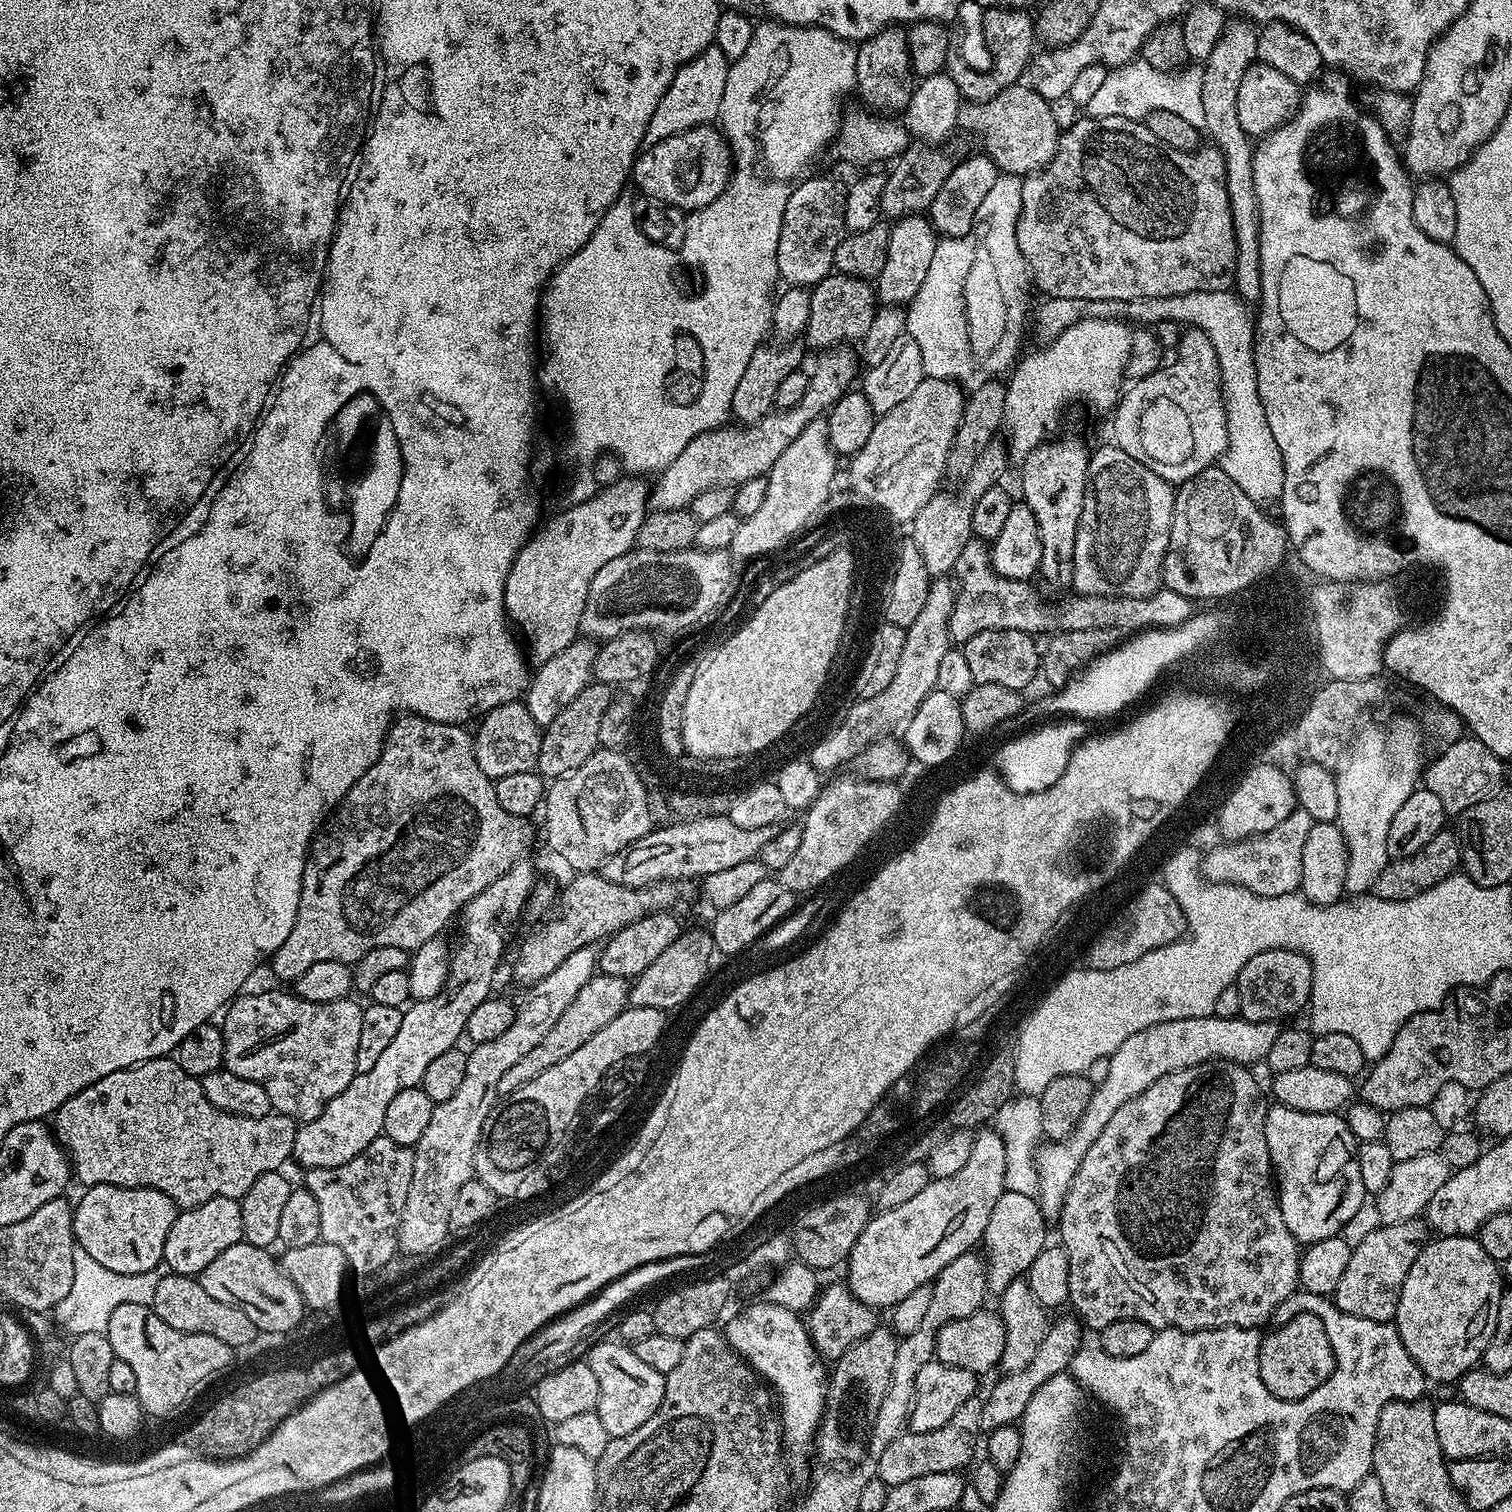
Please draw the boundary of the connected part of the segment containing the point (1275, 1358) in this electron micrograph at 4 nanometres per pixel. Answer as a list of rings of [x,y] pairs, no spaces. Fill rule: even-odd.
[[[1302,1310],[1288,1318],[1284,1316],[1284,1320],[1273,1315],[1267,1324],[1258,1328],[1256,1352],[1260,1352],[1262,1374],[1266,1384],[1276,1394],[1286,1398],[1298,1396],[1298,1400],[1302,1400],[1312,1388],[1316,1388],[1320,1382],[1332,1376],[1338,1370],[1338,1362],[1340,1362],[1336,1356],[1332,1338],[1326,1330],[1326,1322],[1320,1318],[1320,1314],[1312,1310]],[[1264,1338],[1270,1338],[1270,1340],[1262,1342]]]

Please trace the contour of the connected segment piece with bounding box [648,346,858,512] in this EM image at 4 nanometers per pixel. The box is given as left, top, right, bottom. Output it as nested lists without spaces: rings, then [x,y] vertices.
[[[837,346],[823,349],[816,360],[816,365],[808,372],[806,394],[802,394],[802,402],[793,408],[773,410],[763,416],[758,422],[747,426],[721,426],[712,428],[708,432],[698,434],[655,477],[656,485],[651,485],[648,494],[648,507],[653,512],[678,511],[687,509],[702,494],[702,490],[710,490],[717,486],[739,486],[748,479],[758,478],[767,474],[782,458],[782,450],[790,446],[790,442],[802,434],[811,420],[821,419],[833,404],[838,402],[858,380],[858,356],[851,347]]]

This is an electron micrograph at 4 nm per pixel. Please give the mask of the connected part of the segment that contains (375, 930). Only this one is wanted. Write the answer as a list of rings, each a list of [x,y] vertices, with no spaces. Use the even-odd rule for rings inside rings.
[[[400,714],[393,719],[392,727],[388,729],[388,735],[384,738],[382,754],[378,754],[378,762],[374,762],[374,766],[370,766],[370,770],[366,770],[366,774],[362,774],[362,778],[358,778],[354,786],[350,786],[343,801],[316,833],[312,847],[308,850],[308,860],[304,863],[302,874],[302,894],[298,898],[298,918],[294,918],[294,930],[290,930],[286,942],[278,946],[270,961],[272,972],[278,979],[293,982],[314,963],[326,959],[353,965],[362,958],[362,954],[378,950],[378,946],[400,947],[411,954],[426,942],[437,939],[441,935],[440,931],[451,920],[453,923],[457,919],[464,905],[469,904],[478,894],[482,894],[486,886],[502,878],[506,870],[516,867],[525,859],[524,851],[532,844],[532,828],[528,825],[529,821],[522,816],[506,814],[506,810],[498,806],[495,783],[492,777],[482,774],[474,758],[473,739],[473,733],[459,724],[443,724],[411,714]]]

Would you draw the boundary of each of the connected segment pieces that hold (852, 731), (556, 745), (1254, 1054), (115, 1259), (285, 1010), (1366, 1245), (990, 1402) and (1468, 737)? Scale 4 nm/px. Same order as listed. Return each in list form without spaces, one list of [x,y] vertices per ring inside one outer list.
[[[948,578],[933,579],[922,611],[918,613],[918,618],[914,618],[914,622],[910,622],[906,630],[906,642],[902,645],[902,655],[898,661],[898,670],[894,674],[894,682],[890,682],[890,686],[886,686],[886,690],[882,690],[882,694],[874,698],[856,700],[855,711],[848,716],[844,727],[828,736],[828,740],[824,740],[820,747],[816,748],[810,762],[820,773],[828,774],[843,764],[851,765],[869,744],[885,739],[891,733],[888,732],[891,728],[899,729],[908,717],[918,710],[921,702],[930,693],[937,691],[941,659],[950,649],[948,623],[955,601],[956,589],[953,581]]]
[[[587,684],[582,694],[578,694],[578,698],[574,698],[574,702],[570,702],[570,706],[566,706],[566,709],[543,729],[536,770],[544,779],[560,779],[565,774],[572,773],[578,766],[582,766],[586,758],[596,752],[599,748],[598,731],[602,720],[600,708],[614,703],[612,692],[614,688],[610,684]]]
[[[1215,1015],[1202,1018],[1178,1018],[1174,1022],[1162,1022],[1158,1026],[1150,1026],[1146,1030],[1138,1030],[1138,1034],[1130,1034],[1113,1056],[1107,1057],[1110,1070],[1106,1073],[1106,1082],[1095,1085],[1088,1105],[1080,1121],[1072,1129],[1067,1140],[1044,1142],[1035,1149],[1034,1161],[1038,1174],[1038,1203],[1045,1221],[1056,1222],[1060,1219],[1060,1211],[1064,1205],[1066,1194],[1070,1190],[1070,1182],[1082,1166],[1082,1158],[1086,1158],[1086,1150],[1102,1134],[1106,1122],[1114,1118],[1114,1110],[1118,1110],[1130,1098],[1138,1098],[1142,1090],[1154,1086],[1158,1078],[1170,1074],[1174,1070],[1182,1070],[1186,1066],[1198,1066],[1208,1060],[1229,1060],[1231,1064],[1253,1066],[1267,1061],[1270,1046],[1274,1046],[1274,1038],[1278,1038],[1281,1025],[1277,1021],[1250,1022],[1243,1018],[1226,1019]]]
[[[99,1184],[83,1191],[84,1197],[74,1204],[72,1235],[94,1262],[106,1266],[106,1270],[114,1270],[114,1274],[146,1274],[146,1270],[161,1267],[166,1234],[170,1234],[178,1211],[169,1196],[151,1186],[127,1188]]]
[[[292,990],[287,992],[252,992],[241,994],[227,1005],[226,1011],[223,1013],[222,1027],[224,1029],[224,1067],[230,1070],[230,1074],[238,1074],[238,1078],[250,1078],[254,1082],[258,1082],[258,1086],[262,1086],[262,1090],[266,1090],[266,1094],[270,1094],[270,1102],[273,1109],[281,1116],[288,1116],[297,1122],[307,1122],[318,1118],[318,1114],[322,1114],[322,1110],[326,1110],[326,1106],[334,1098],[338,1098],[338,1094],[342,1094],[342,1090],[346,1090],[346,1086],[350,1086],[350,1082],[356,1077],[356,1063],[358,1062],[358,1038],[362,1034],[362,1014],[364,1008],[356,1005],[352,998],[347,998],[332,1002],[308,1002],[296,995]]]
[[[1420,1218],[1407,1220],[1404,1224],[1381,1224],[1374,1234],[1362,1238],[1362,1242],[1352,1249],[1350,1263],[1332,1291],[1332,1303],[1338,1310],[1358,1318],[1370,1318],[1374,1322],[1395,1321],[1402,1282],[1406,1282],[1406,1274],[1410,1274],[1414,1258],[1418,1258],[1429,1239],[1430,1229]]]
[[[1067,1315],[1062,1317],[1061,1320],[1053,1319],[1049,1323],[1046,1338],[1042,1338],[1042,1346],[1038,1346],[1034,1358],[1030,1358],[1030,1366],[1001,1375],[999,1377],[1001,1380],[989,1390],[988,1397],[983,1397],[980,1400],[982,1406],[981,1433],[990,1433],[998,1426],[1016,1424],[1020,1415],[1024,1413],[1026,1402],[1034,1394],[1034,1390],[1038,1390],[1038,1386],[1042,1386],[1042,1382],[1046,1382],[1055,1376],[1065,1375],[1071,1369],[1076,1349],[1081,1347],[1082,1344],[1082,1340],[1080,1340],[1082,1325],[1075,1315]]]
[[[1471,734],[1461,735],[1436,761],[1429,763],[1425,767],[1422,777],[1423,787],[1430,790],[1430,794],[1438,797],[1438,802],[1442,802],[1445,813],[1459,814],[1470,806],[1482,802],[1487,796],[1491,796],[1505,783],[1504,768],[1505,761],[1498,757],[1482,742]]]

